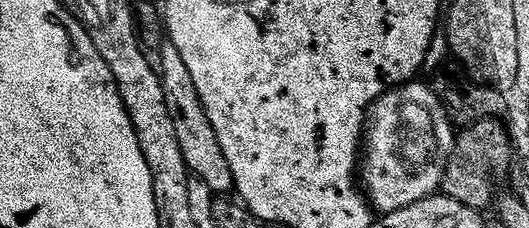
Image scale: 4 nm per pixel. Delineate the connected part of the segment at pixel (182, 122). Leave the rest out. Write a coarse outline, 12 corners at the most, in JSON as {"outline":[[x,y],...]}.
{"outline":[[164,42],[158,75],[189,173],[213,194],[234,174],[194,78]]}

